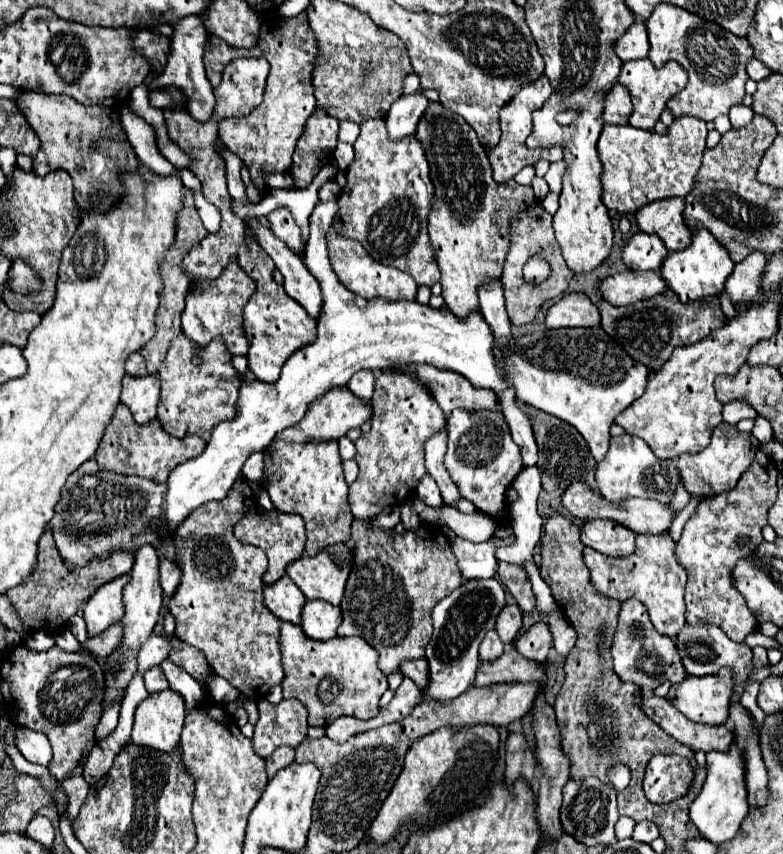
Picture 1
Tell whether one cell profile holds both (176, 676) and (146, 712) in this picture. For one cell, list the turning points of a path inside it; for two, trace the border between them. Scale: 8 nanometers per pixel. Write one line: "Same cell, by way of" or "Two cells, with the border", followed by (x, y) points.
Two cells, with the border (170, 689), (175, 690), (176, 692), (178, 692), (178, 694), (180, 694), (180, 696), (184, 697), (184, 702), (186, 703), (187, 711)

